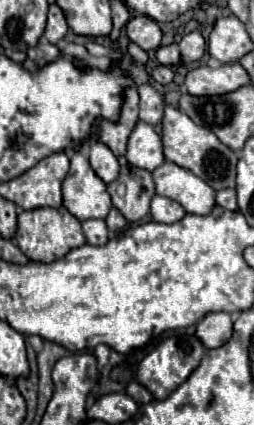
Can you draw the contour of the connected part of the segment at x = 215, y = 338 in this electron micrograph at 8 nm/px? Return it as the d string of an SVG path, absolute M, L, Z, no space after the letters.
M226 312L206 314L196 326L198 340L206 346L206 350L218 348L232 338L232 318Z

